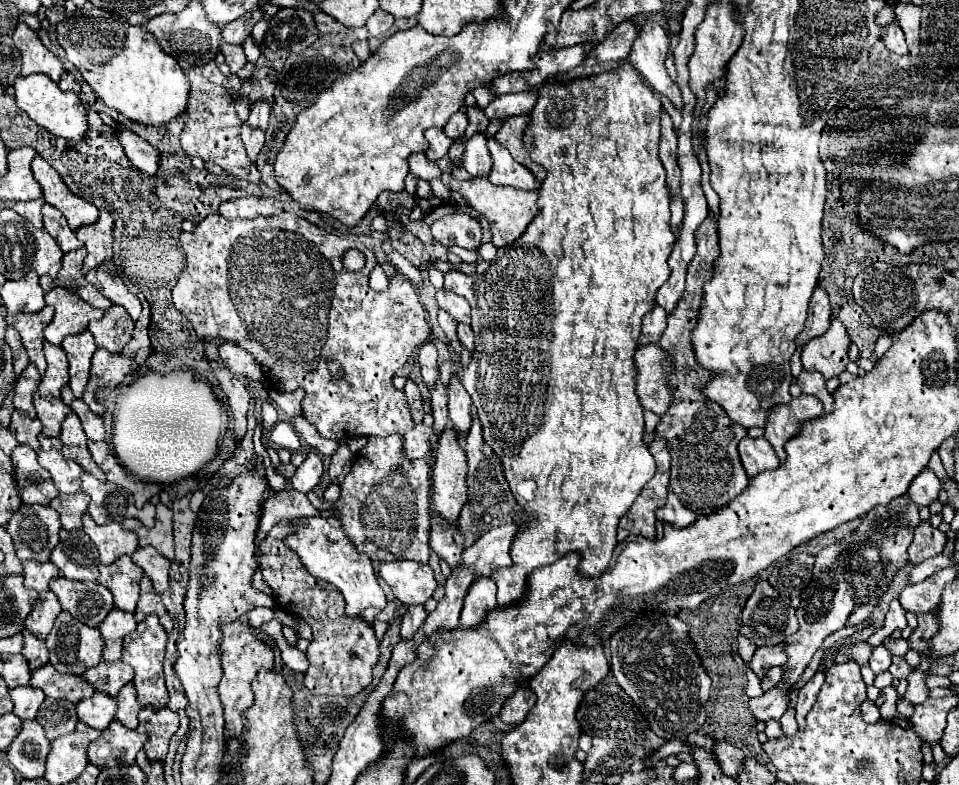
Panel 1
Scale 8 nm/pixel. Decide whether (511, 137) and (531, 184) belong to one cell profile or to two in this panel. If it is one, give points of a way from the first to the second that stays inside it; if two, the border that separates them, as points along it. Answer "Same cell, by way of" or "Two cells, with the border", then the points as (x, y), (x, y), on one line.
Two cells, with the border (494, 137), (497, 143), (500, 143), (510, 151), (514, 160), (530, 169), (530, 172), (534, 174), (539, 183)

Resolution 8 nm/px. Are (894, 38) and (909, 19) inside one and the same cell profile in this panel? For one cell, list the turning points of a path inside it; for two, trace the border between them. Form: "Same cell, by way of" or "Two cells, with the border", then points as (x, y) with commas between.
Two cells, with the border (899, 23), (900, 28), (904, 31), (906, 42), (908, 43), (908, 48), (910, 49), (910, 55)

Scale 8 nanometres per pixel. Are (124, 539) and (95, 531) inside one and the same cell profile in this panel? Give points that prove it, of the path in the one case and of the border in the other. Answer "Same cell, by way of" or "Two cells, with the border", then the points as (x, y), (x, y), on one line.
Same cell, by way of (108, 535)

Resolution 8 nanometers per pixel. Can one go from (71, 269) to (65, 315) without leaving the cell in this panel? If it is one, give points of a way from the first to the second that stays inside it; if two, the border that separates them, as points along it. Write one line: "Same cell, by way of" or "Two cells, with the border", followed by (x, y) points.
Two cells, with the border (45, 293), (52, 290), (52, 288), (67, 288), (78, 294), (90, 306), (105, 311)

